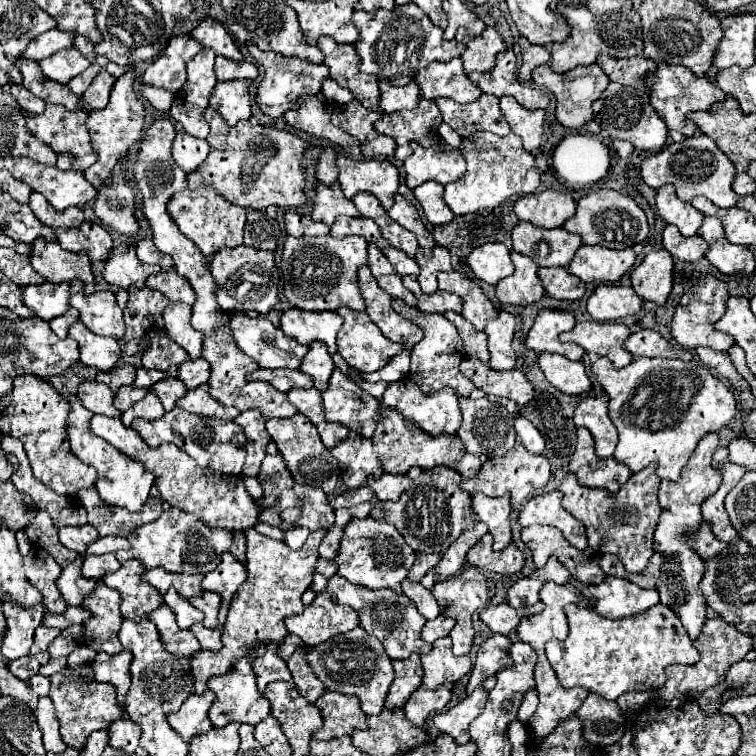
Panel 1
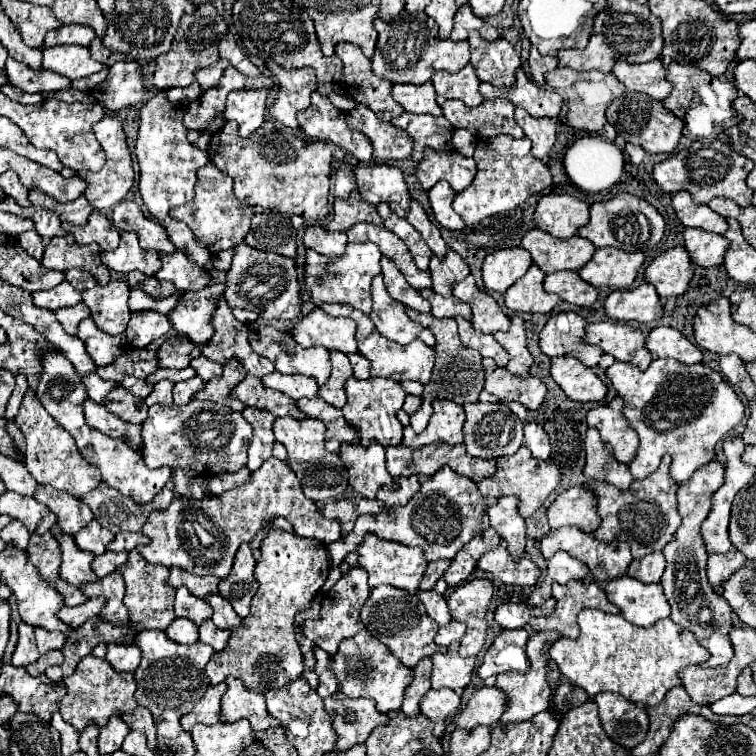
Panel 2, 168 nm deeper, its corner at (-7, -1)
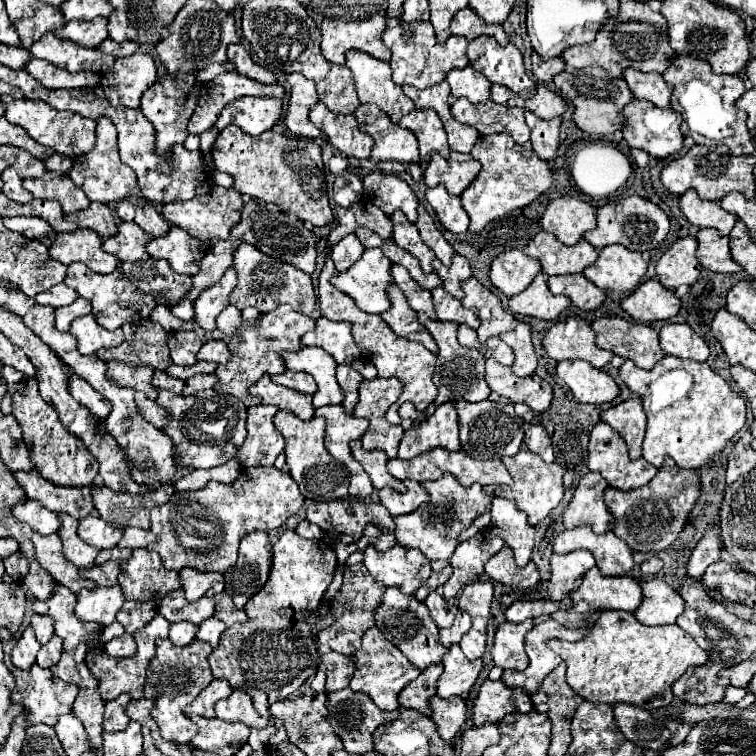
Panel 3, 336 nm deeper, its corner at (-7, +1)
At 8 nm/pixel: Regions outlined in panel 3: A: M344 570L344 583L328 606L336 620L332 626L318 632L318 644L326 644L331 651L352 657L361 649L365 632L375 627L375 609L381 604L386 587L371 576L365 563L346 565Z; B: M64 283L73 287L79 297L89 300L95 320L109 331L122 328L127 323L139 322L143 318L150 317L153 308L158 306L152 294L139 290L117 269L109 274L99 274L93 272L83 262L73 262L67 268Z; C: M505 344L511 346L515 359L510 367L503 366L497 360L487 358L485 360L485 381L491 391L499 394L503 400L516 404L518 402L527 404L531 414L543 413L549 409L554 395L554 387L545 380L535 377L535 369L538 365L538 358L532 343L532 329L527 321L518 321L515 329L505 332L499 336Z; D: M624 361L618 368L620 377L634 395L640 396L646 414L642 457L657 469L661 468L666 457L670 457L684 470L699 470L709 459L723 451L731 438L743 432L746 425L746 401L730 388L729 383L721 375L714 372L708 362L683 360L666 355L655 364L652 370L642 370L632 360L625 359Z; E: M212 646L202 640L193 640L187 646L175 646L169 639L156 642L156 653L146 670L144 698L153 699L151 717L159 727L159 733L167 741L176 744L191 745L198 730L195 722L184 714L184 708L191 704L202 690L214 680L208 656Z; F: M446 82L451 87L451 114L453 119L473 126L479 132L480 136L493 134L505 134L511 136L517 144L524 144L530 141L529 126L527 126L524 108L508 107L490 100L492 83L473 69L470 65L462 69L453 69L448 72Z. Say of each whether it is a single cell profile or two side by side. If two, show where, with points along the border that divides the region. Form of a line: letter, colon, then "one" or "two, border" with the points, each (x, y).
A: one
B: one
C: two, border (510, 366), (512, 371), (521, 377), (534, 376)
D: one
E: one
F: two, border (453, 100), (458, 97), (465, 97), (475, 103), (489, 100)

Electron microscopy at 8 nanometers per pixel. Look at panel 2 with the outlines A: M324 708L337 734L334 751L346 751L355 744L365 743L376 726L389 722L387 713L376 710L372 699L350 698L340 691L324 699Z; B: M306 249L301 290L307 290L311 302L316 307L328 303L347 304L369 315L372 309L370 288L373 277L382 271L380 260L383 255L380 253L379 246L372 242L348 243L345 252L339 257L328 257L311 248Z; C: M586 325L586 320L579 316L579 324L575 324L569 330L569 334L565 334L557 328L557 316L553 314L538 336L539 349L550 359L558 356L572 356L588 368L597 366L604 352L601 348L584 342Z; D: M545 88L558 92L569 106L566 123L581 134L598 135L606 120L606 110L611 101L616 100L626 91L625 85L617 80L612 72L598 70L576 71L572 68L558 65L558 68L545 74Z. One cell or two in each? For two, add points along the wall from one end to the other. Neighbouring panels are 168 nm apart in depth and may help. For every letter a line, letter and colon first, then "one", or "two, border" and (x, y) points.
A: one
B: one
C: one
D: one

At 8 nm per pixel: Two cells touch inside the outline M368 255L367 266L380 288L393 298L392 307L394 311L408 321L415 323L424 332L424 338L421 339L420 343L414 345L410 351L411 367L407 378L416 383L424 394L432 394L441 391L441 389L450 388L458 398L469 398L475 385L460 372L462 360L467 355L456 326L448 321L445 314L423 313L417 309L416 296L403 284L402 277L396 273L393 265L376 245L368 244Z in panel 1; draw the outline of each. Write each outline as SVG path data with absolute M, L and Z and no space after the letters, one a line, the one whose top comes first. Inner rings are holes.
M368 244L367 266L380 288L393 299L404 301L405 305L417 308L417 299L403 284L402 277L393 269L393 265L376 245Z
M393 299L392 307L396 313L415 323L424 332L424 338L421 339L420 343L414 345L410 351L411 367L407 378L416 383L424 394L432 394L441 391L441 389L450 388L458 398L469 398L475 385L460 372L462 360L467 355L456 326L448 321L445 314L423 313L417 308L405 305L404 301L400 299Z

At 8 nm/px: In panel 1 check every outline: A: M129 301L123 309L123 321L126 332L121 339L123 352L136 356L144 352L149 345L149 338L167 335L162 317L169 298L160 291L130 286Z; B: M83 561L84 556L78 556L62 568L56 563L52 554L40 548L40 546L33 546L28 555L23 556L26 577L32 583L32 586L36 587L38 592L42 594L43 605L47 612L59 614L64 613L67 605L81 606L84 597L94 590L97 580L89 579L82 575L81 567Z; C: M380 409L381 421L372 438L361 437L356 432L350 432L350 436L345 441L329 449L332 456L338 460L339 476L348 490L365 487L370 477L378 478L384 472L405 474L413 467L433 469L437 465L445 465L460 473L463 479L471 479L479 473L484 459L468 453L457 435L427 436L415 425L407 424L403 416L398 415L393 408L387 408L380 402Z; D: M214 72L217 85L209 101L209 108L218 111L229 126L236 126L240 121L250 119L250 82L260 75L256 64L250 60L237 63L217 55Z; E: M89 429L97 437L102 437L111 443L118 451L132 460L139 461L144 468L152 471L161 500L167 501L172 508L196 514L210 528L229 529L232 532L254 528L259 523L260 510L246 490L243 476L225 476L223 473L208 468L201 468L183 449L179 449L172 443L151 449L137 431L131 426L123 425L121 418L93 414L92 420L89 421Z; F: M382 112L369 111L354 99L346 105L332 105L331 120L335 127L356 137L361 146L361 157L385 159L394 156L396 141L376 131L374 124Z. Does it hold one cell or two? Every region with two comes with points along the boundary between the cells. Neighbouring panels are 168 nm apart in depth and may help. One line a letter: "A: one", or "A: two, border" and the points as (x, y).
A: one
B: two, border (63, 568), (55, 579), (55, 585), (68, 604)
C: two, border (371, 438), (371, 443), (379, 458), (381, 467), (385, 471)
D: two, border (250, 81), (248, 79), (235, 79), (217, 82)
E: one
F: one

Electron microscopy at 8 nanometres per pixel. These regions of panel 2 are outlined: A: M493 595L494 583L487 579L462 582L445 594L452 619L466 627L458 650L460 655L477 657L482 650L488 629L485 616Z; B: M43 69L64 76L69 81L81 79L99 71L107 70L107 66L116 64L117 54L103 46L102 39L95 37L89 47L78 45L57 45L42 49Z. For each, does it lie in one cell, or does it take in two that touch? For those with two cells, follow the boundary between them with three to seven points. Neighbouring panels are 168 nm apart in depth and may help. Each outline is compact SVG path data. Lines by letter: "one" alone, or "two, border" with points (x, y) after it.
A: one
B: two, border (88, 47), (89, 54), (100, 61), (106, 68)

